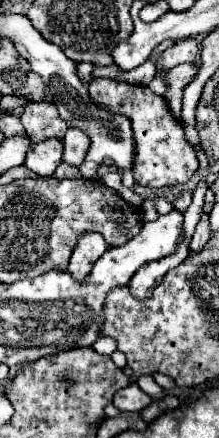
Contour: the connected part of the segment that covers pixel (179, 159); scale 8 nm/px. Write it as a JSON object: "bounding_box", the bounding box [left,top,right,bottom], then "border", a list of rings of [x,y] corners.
{"bounding_box":[89,78,199,188],"border":[[[95,78],[89,84],[89,96],[93,98],[93,102],[109,106],[109,110],[129,114],[133,122],[133,138],[137,140],[135,168],[133,168],[133,178],[137,184],[143,184],[149,188],[185,184],[193,176],[193,172],[199,168],[195,150],[187,142],[183,126],[171,114],[167,100],[163,96],[157,96],[147,86],[135,86],[135,84],[119,82],[111,78]]]}

